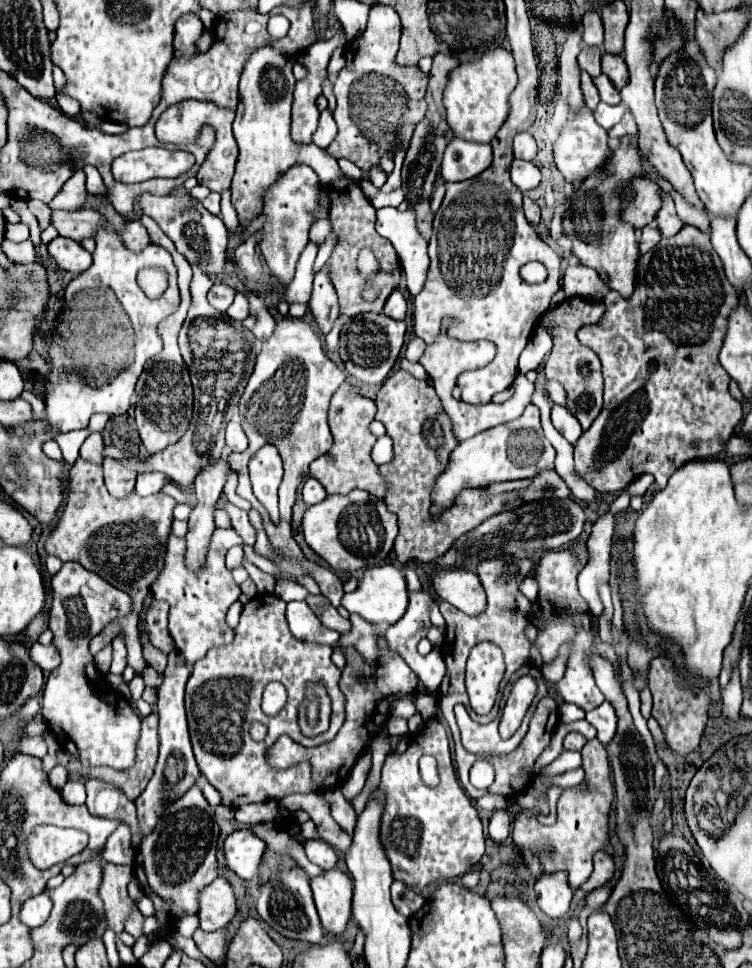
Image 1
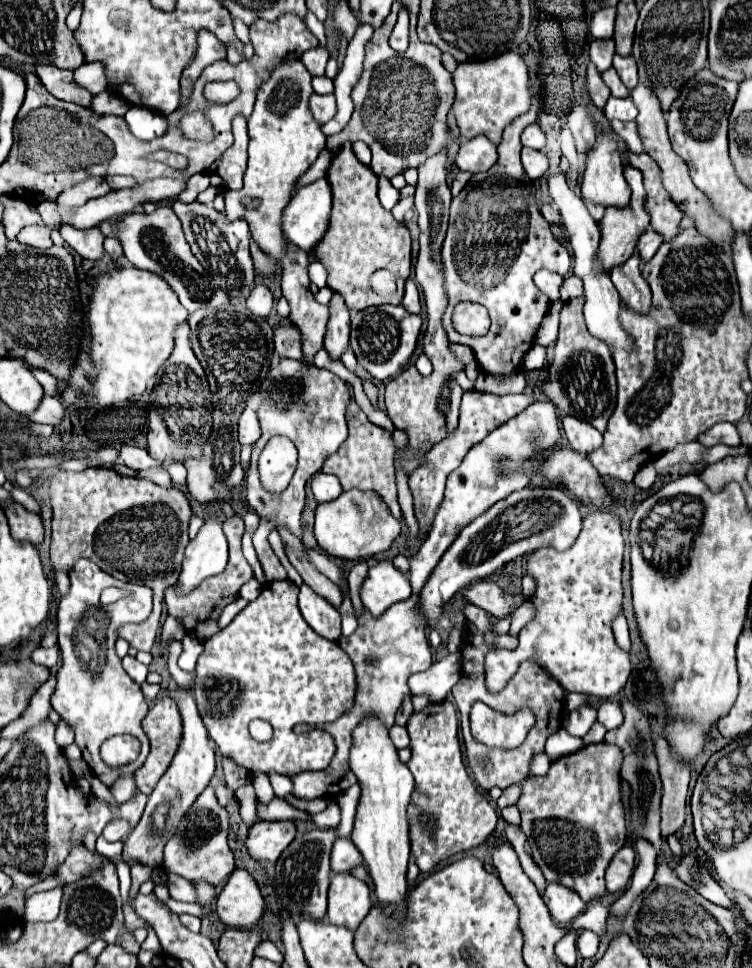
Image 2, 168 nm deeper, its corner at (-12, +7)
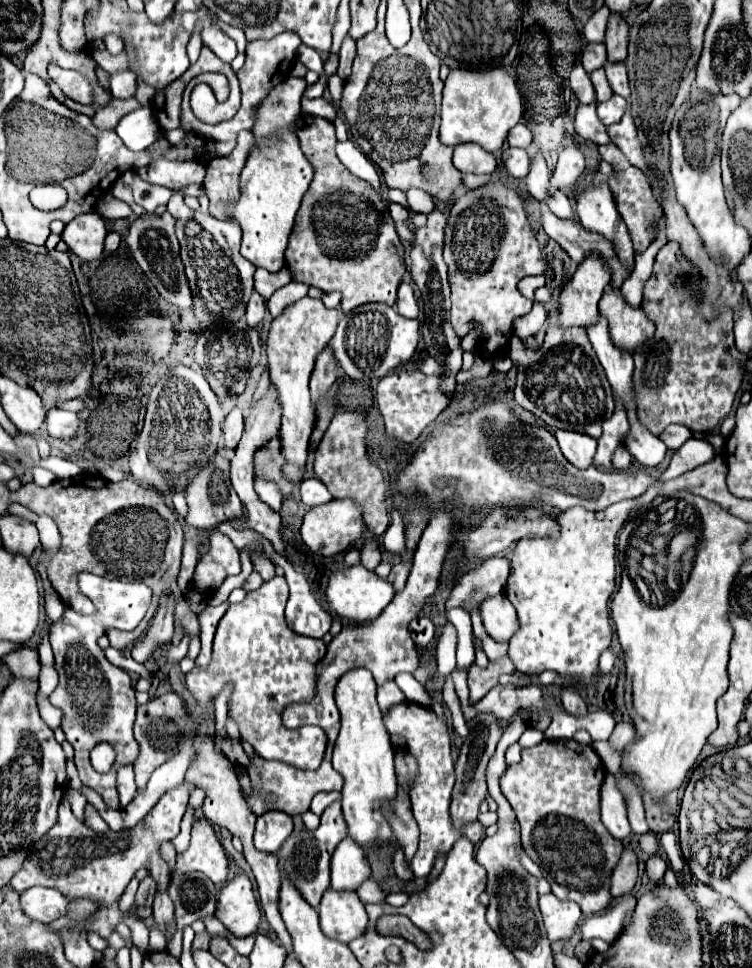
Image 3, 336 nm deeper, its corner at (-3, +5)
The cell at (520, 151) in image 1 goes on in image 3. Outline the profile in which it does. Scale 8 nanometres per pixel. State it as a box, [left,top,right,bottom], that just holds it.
[507,124,531,148]

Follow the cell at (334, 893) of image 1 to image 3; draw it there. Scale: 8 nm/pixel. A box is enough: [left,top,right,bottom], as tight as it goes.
[319,890,367,944]

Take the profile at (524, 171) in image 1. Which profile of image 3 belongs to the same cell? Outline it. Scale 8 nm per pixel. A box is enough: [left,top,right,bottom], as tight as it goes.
[501,148,531,180]

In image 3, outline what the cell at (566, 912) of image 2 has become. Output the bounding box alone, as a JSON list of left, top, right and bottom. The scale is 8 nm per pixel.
[539,894,583,942]

